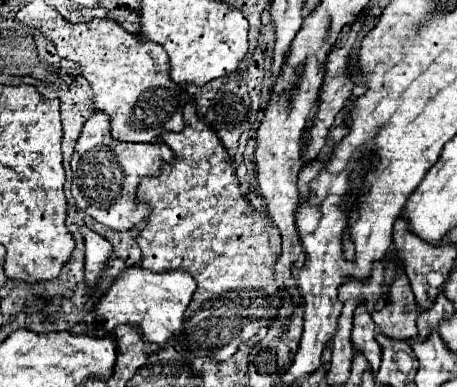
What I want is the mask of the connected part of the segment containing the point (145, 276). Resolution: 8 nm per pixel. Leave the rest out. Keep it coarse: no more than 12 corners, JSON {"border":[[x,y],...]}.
{"border":[[129,267],[85,317],[105,337],[121,323],[165,345],[197,289],[183,271]]}

